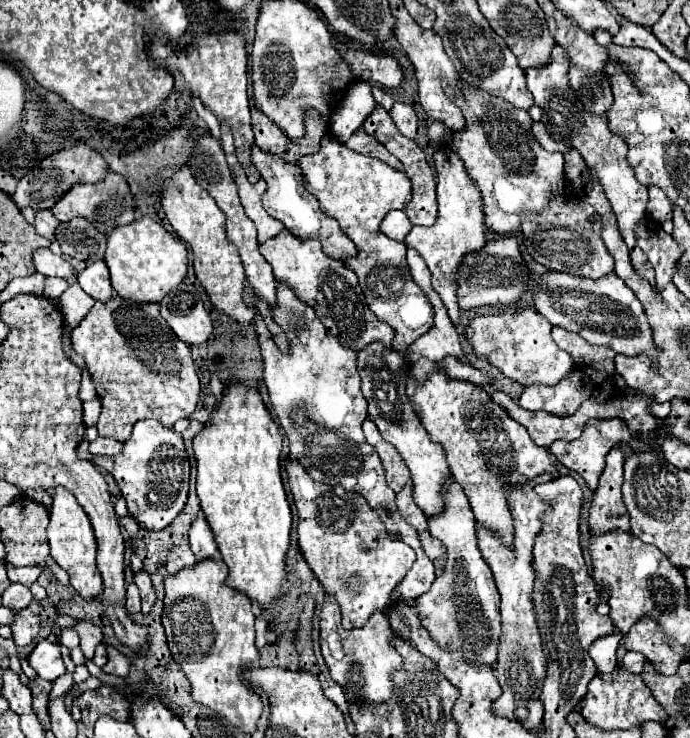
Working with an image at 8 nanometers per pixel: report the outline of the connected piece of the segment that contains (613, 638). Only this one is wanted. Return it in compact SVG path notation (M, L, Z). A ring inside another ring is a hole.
M615 632L615 634L599 638L599 640L595 640L591 644L589 656L593 658L593 662L595 662L599 673L609 673L609 670L618 667L616 652L619 640L621 640L621 634Z

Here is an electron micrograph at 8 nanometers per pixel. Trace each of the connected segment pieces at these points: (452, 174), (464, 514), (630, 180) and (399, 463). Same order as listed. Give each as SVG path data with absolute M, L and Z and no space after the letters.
M441 148L435 152L433 160L435 160L435 168L437 168L439 216L431 228L413 226L405 238L405 244L415 248L421 254L421 258L427 262L431 276L433 276L433 288L439 292L439 296L449 312L449 318L455 322L459 318L459 306L457 306L457 294L455 294L459 266L467 254L479 252L487 244L485 220L483 220L483 208L481 208L481 196L479 196L477 184L465 172L461 158L457 158L457 154L453 150Z
M449 480L445 484L445 498L449 500L449 508L445 508L443 514L435 516L429 520L429 532L431 536L439 538L445 548L447 548L447 558L445 558L445 568L443 572L435 578L431 590L427 594L421 594L415 602L419 620L423 628L431 634L431 640L439 644L443 650L461 650L463 658L471 666L489 666L493 668L497 664L497 652L499 652L499 642L501 642L501 614L499 614L499 592L493 582L493 574L489 566L485 564L479 548L477 548L477 536L475 536L475 518L469 506L467 496L463 494L463 488Z
M555 46L553 48L553 58L545 68L533 68L533 70L525 72L527 90L533 94L535 104L543 108L541 122L547 126L549 136L555 142L565 142L567 146L575 148L581 154L581 158L585 160L585 164L589 166L589 172L593 174L593 178L597 178L597 182L603 186L603 192L605 192L605 196L607 196L607 200L613 208L615 218L617 218L621 238L625 240L625 244L629 248L629 256L631 256L631 264L633 264L635 272L641 274L643 278L647 278L655 286L653 268L649 266L649 260L647 260L645 252L637 246L637 238L635 238L635 228L645 218L647 186L643 186L635 178L633 166L627 164L627 160L625 160L627 146L625 146L625 142L621 142L621 138L617 138L617 134L613 134L609 130L607 116L605 114L593 116L593 114L585 112L581 102L569 90L567 70L569 70L569 60L561 52L561 46Z
M367 418L363 422L363 432L365 438L371 442L371 446L377 450L383 468L385 468L385 480L389 484L391 490L399 492L407 482L409 482L409 468L405 466L403 458L397 454L397 450L393 450L393 446L389 442L385 442L377 430L377 426L373 424L371 418Z

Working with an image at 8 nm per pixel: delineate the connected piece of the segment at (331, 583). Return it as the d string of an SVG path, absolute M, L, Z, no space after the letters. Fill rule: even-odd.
M287 462L287 480L289 480L289 488L291 488L291 494L293 494L293 500L297 506L297 514L299 514L299 526L297 526L299 548L301 548L307 564L311 566L313 574L325 588L325 592L333 594L335 600L339 602L341 614L343 614L343 628L347 628L347 630L361 628L373 612L387 610L393 588L397 586L397 582L401 582L401 578L407 574L409 566L413 566L413 562L415 562L415 552L405 542L397 542L397 540L389 538L383 522L369 508L369 504L365 502L363 496L359 496L355 492L347 492L341 486L327 486L323 482L315 482L313 478L309 478L305 468L295 462ZM351 574L363 576L365 588L361 594L345 590L343 584Z

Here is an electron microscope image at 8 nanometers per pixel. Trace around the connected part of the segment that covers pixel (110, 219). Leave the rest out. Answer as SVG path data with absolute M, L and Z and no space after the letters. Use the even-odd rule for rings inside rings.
M109 172L105 180L97 182L97 184L85 184L85 186L75 186L75 190L69 190L69 194L65 194L65 198L61 198L51 212L55 214L57 220L69 220L71 216L85 216L99 232L103 234L111 234L117 226L129 224L133 222L133 196L129 192L127 182L123 180L123 176ZM69 216L69 218L67 218Z

